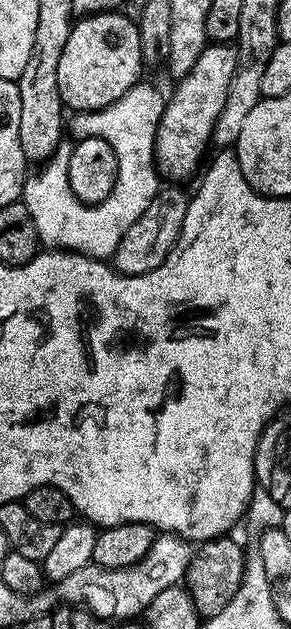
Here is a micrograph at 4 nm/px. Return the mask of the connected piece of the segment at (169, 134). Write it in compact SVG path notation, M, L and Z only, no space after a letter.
M217 42L207 43L206 49L196 58L196 66L188 70L188 74L177 81L178 89L174 93L169 93L166 109L159 120L158 133L155 134L155 155L157 157L157 167L159 173L167 181L182 182L186 180L198 168L198 163L202 160L202 155L212 144L214 127L220 118L220 110L224 110L224 102L228 98L228 90L232 86L232 78L236 74L236 62L238 53L230 44L220 44Z

